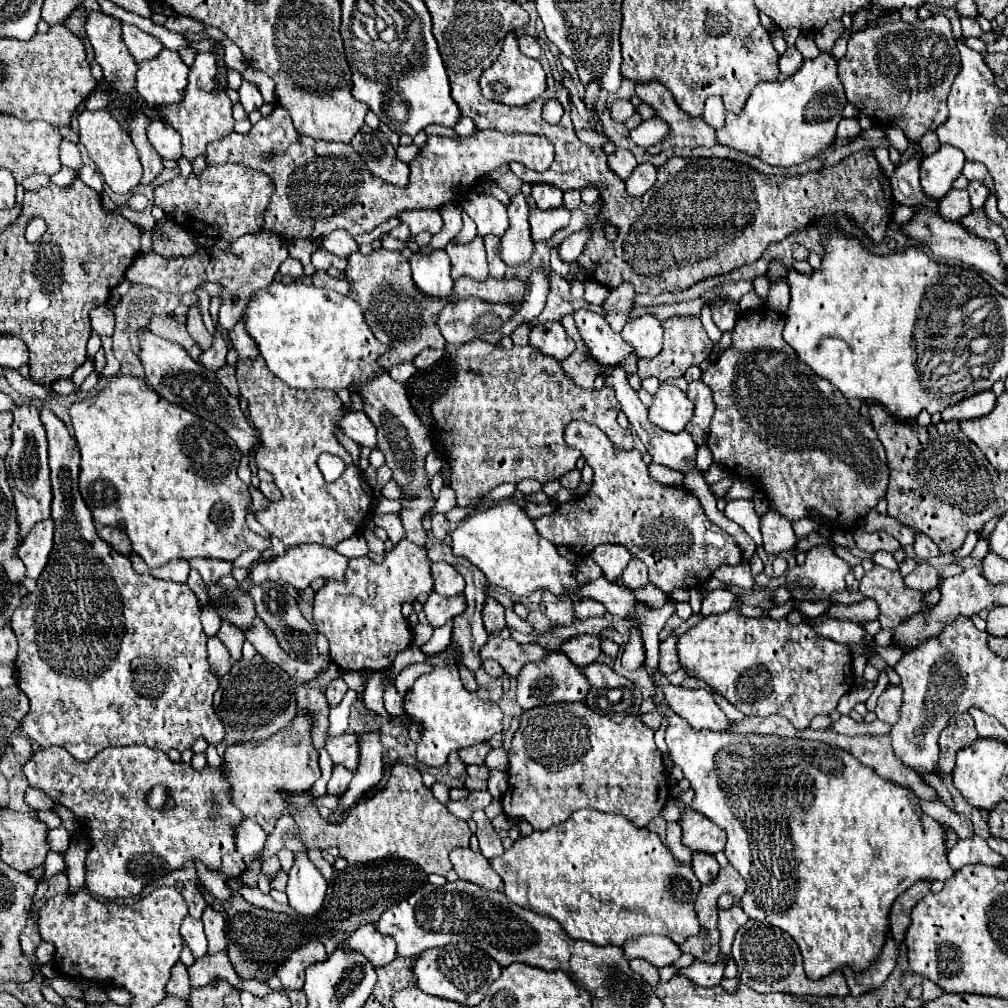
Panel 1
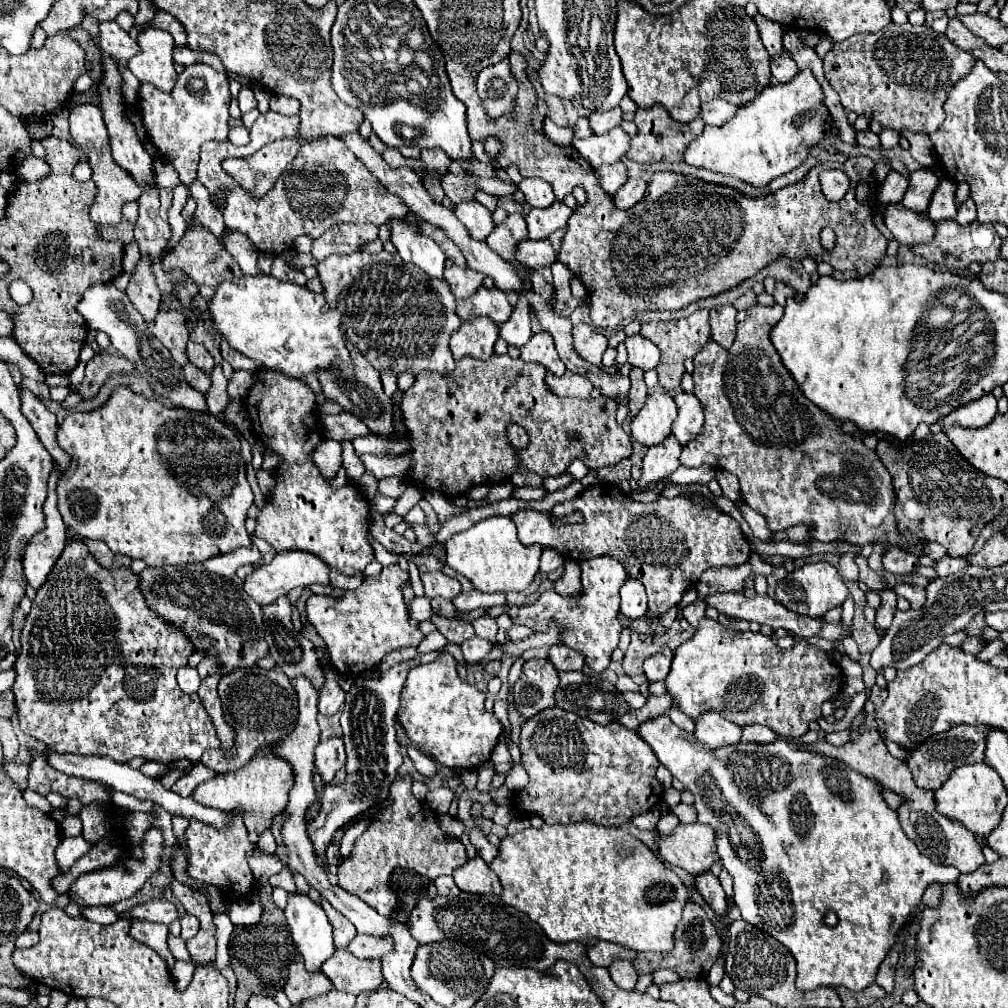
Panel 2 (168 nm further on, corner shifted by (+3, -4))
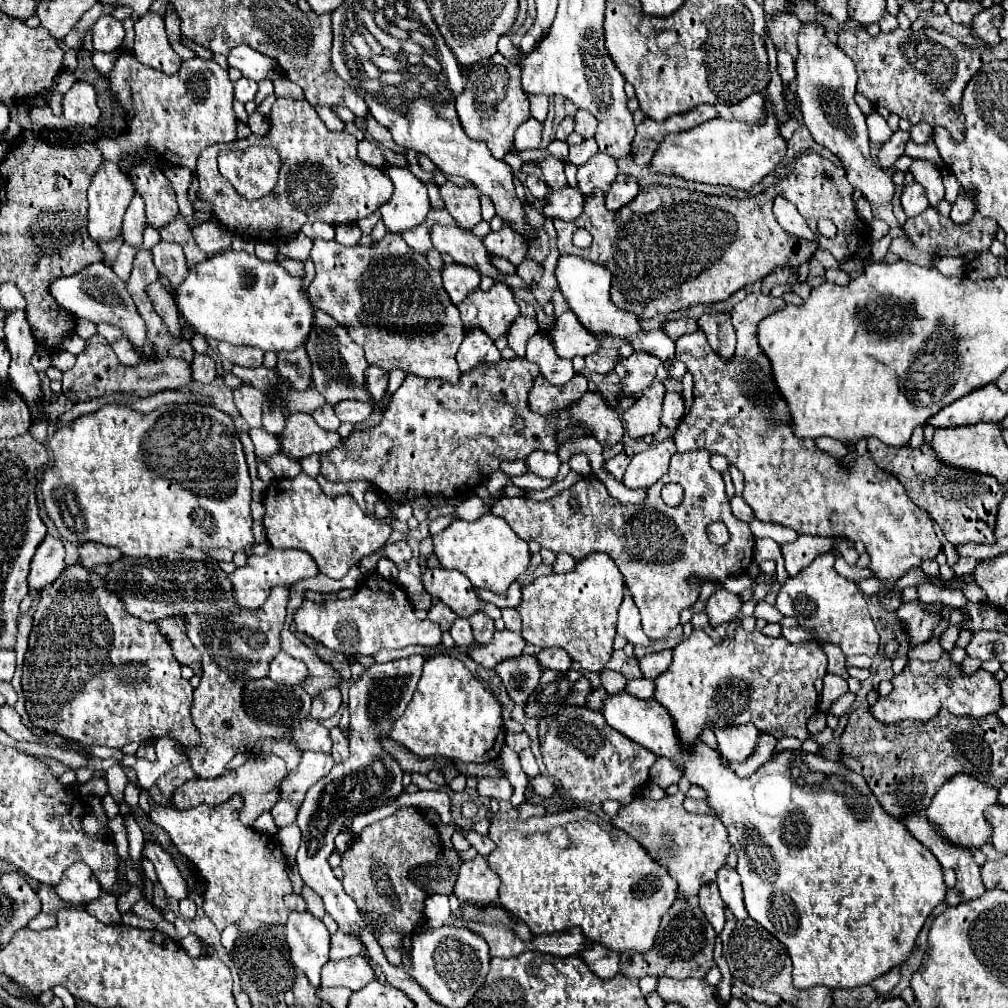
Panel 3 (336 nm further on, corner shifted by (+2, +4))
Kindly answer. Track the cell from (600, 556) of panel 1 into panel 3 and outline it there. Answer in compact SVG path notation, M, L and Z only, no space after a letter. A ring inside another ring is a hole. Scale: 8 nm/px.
M591 553L585 559L577 561L575 569L563 575L551 573L537 577L531 585L523 589L521 603L517 607L523 619L523 639L537 647L563 647L573 661L581 665L585 671L601 671L613 653L613 639L617 633L617 609L625 595L625 581L615 565L615 561L607 553Z

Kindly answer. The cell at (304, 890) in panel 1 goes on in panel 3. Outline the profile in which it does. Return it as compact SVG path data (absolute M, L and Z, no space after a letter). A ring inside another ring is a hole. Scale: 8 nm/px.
M291 911L285 923L285 935L291 949L293 965L309 977L311 985L319 987L321 967L329 961L329 929L321 919L317 919L309 911Z

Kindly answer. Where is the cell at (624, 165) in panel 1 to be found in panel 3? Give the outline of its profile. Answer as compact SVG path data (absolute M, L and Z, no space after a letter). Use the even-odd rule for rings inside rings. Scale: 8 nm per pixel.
M597 153L577 171L579 191L585 197L595 191L607 191L607 179L615 177L617 177L617 161L605 153Z

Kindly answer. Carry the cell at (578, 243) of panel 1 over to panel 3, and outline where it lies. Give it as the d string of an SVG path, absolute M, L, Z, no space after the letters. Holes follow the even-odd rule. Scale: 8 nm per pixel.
M503 225L501 231L491 231L485 239L483 239L485 247L489 253L493 255L505 255L505 259L509 259L513 265L519 265L527 251L529 251L529 243L525 241L525 235L515 231L511 225Z

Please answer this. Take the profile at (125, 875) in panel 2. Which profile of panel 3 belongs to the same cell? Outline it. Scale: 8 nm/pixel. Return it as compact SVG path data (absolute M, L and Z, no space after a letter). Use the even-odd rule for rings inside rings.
M73 863L73 867L69 867L69 871L65 871L61 877L61 883L55 887L55 891L65 903L71 905L85 905L103 893L99 879L85 863Z

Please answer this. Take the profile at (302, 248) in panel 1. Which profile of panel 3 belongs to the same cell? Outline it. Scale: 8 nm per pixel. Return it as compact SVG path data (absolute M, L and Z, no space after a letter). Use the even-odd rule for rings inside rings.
M307 223L301 231L311 239L335 239L335 227L327 223Z

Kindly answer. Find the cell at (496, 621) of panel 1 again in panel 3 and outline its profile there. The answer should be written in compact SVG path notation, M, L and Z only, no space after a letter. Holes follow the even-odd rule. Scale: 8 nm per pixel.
M477 611L469 617L469 623L473 627L473 635L475 641L479 641L481 645L487 645L493 641L493 633L495 633L495 625L493 619L489 615L485 615L483 611Z

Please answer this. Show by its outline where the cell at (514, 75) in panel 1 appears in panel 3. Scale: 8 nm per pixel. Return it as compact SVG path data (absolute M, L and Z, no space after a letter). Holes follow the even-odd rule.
M493 55L479 63L473 63L469 69L469 79L465 91L457 97L457 115L465 127L465 133L471 139L481 139L487 143L495 159L503 159L509 153L513 143L515 129L527 121L529 115L529 97L521 89L521 71L513 67L503 55Z

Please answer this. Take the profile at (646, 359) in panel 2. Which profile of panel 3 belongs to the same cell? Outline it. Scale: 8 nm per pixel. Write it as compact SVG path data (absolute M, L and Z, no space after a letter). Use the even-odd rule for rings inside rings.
M637 351L629 357L621 357L619 363L627 369L627 377L621 381L623 391L625 391L625 395L635 395L653 383L655 371L661 365L661 359L645 353L645 351Z

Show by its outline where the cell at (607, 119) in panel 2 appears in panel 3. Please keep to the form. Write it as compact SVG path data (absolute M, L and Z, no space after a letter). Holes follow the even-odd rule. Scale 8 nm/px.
M579 109L577 115L575 115L575 131L581 135L581 137L593 137L595 131L597 131L597 119L595 115L591 115L589 111L583 111Z

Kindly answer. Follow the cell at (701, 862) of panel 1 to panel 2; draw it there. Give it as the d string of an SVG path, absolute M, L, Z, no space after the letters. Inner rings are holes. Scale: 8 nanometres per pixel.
M710 871L698 875L696 889L702 895L702 899L712 907L712 911L716 911L716 915L726 915L726 911L728 911L726 893L724 893L718 877L714 877Z

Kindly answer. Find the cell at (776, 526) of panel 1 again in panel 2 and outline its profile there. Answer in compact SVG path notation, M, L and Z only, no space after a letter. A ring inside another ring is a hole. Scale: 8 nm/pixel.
M746 503L740 505L740 513L742 513L742 517L746 519L746 523L748 523L748 527L752 529L752 533L754 533L758 539L762 539L764 543L770 543L772 533L770 533L768 527L766 527L766 519L764 519L762 515L758 515L754 509L750 509Z

